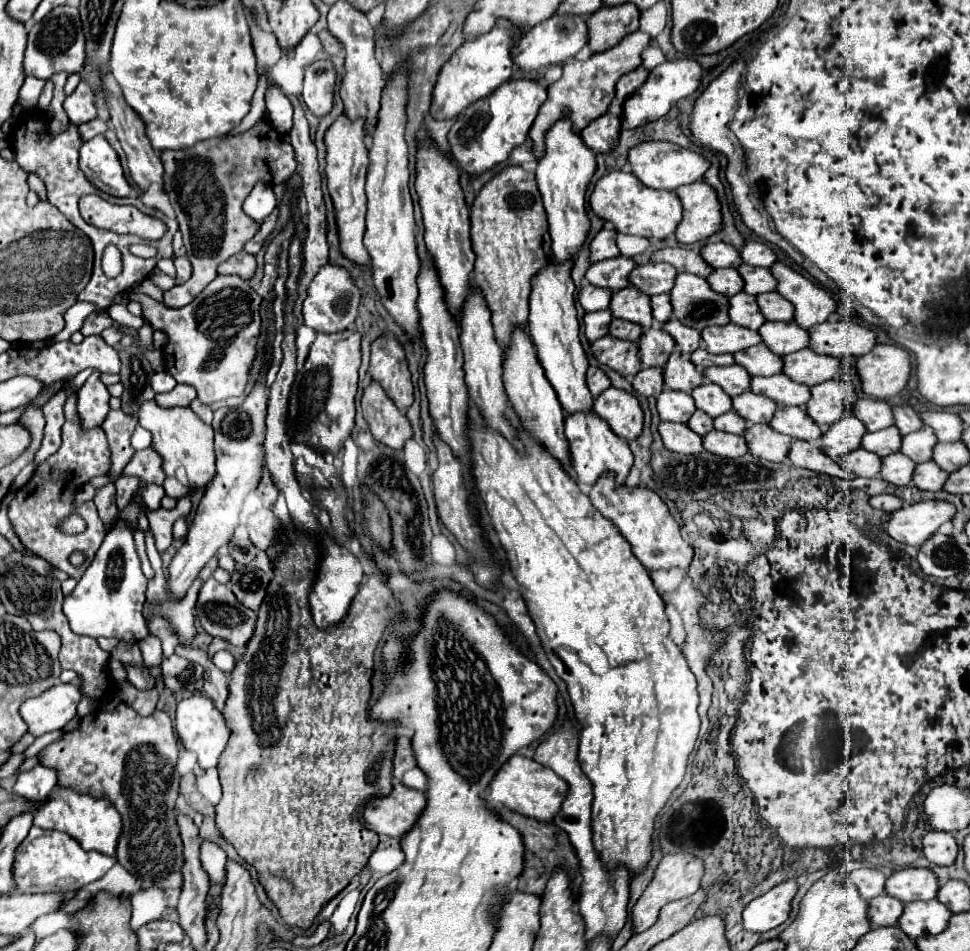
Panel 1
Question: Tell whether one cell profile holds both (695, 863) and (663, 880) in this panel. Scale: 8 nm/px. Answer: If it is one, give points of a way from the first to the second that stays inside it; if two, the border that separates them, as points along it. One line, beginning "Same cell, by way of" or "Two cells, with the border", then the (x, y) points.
Same cell, by way of (666, 881)

